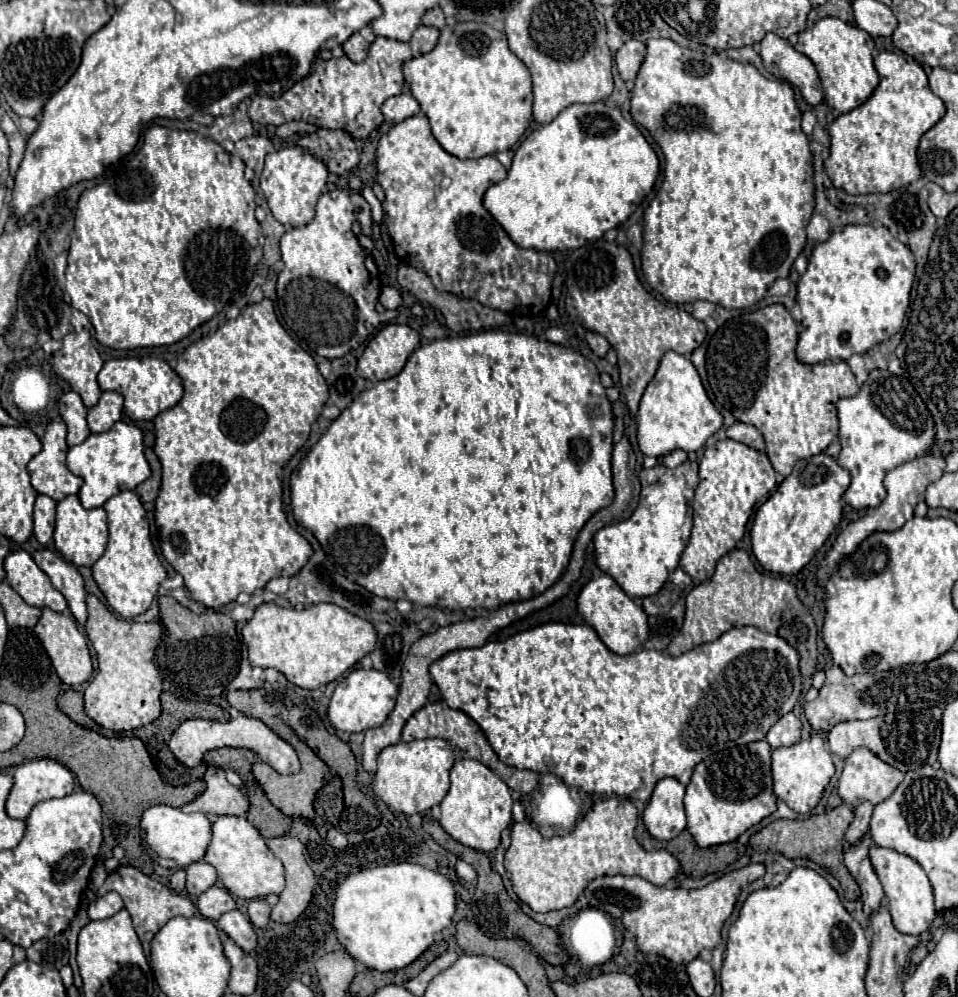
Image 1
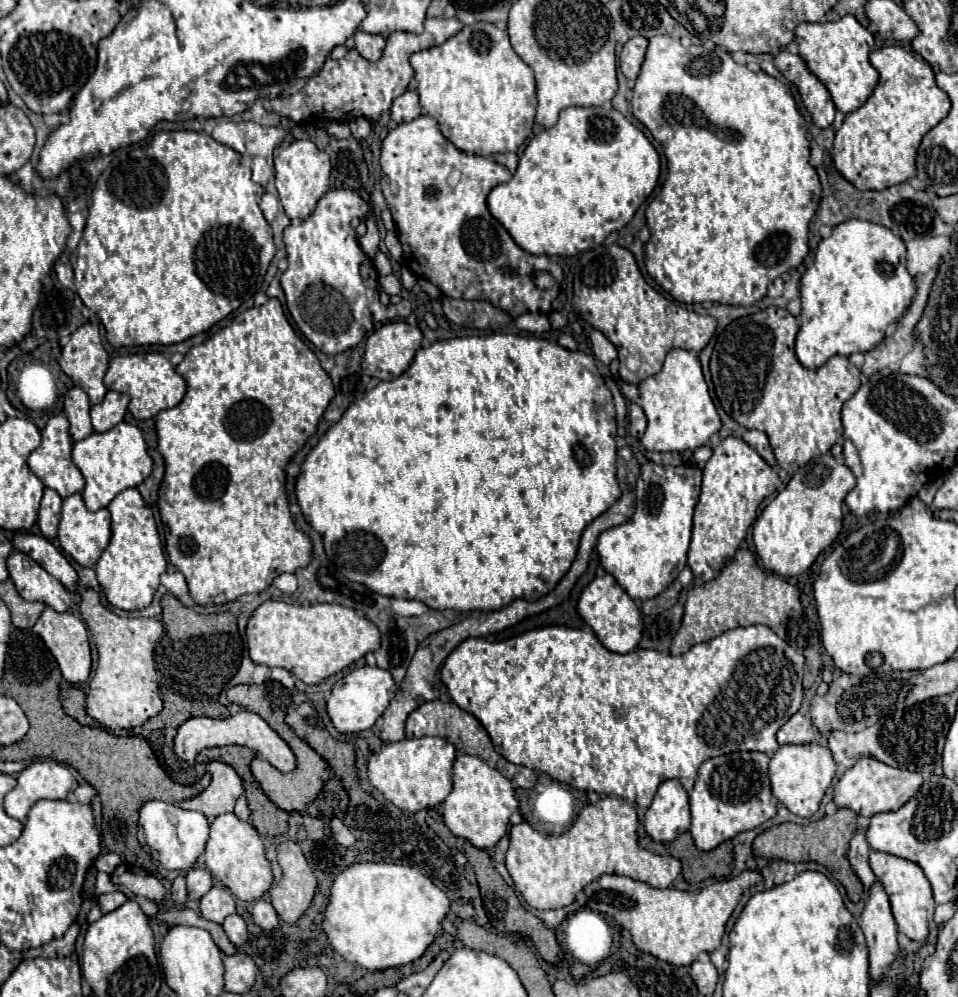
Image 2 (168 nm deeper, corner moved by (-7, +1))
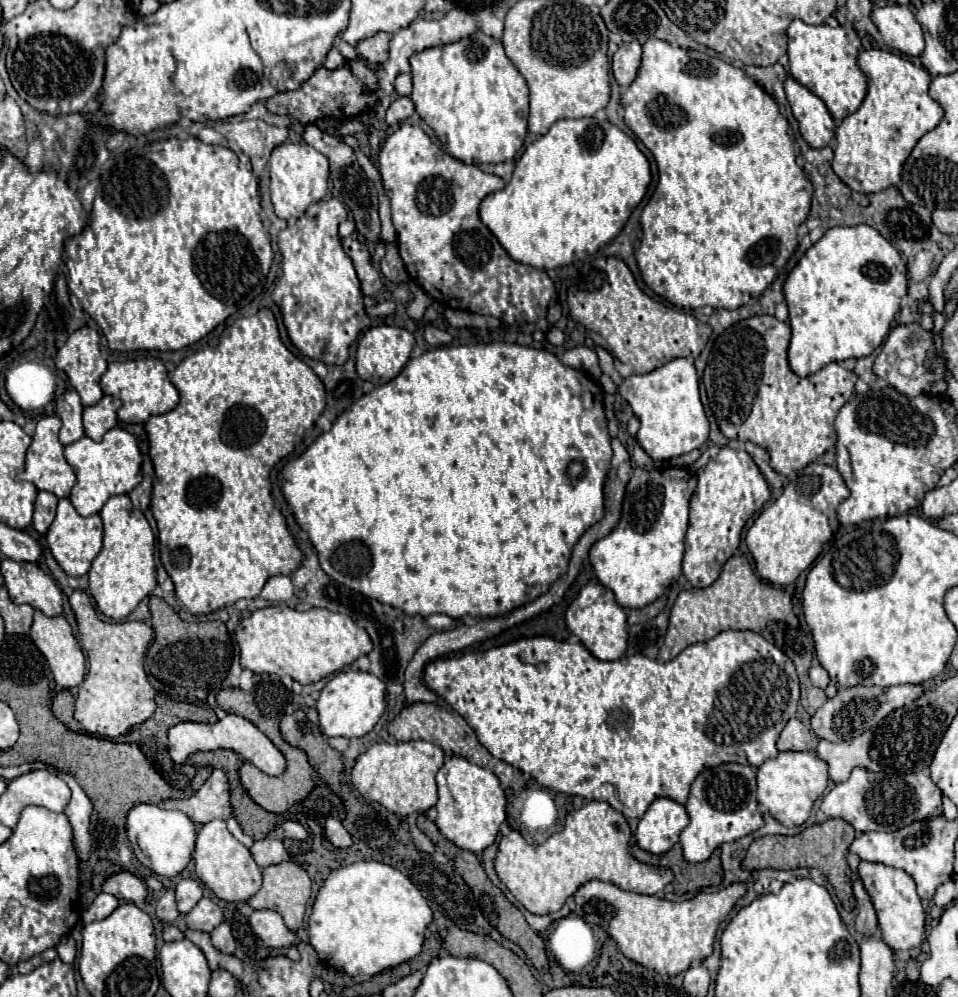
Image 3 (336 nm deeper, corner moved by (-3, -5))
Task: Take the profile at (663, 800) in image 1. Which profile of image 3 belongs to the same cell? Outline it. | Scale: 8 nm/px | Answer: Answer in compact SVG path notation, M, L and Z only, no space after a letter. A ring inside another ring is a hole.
M658 797L640 819L636 841L644 851L660 855L678 843L678 837L686 825L688 813L684 805L674 799Z

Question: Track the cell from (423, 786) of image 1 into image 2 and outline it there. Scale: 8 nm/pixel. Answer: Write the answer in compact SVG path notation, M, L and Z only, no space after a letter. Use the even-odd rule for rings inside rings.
M420 737L386 743L374 751L368 759L370 783L398 809L416 813L420 809L432 809L440 805L452 789L452 763L456 749L442 737Z

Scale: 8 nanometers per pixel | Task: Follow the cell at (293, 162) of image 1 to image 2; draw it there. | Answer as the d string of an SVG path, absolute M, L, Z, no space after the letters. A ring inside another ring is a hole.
M310 139L294 141L288 147L274 149L274 167L276 167L276 189L282 201L282 207L290 219L306 219L314 211L318 199L328 191L330 185L330 157L326 151L320 151Z

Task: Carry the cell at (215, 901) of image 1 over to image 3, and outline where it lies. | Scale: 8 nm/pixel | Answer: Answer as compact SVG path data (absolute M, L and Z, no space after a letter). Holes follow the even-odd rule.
M200 899L198 905L186 915L186 923L192 929L200 929L200 931L212 931L216 925L220 925L224 921L224 913L222 909L210 901L210 899Z

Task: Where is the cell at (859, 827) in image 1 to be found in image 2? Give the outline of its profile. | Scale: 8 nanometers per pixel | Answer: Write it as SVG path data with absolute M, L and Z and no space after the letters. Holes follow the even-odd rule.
M856 831L856 835L850 841L848 859L850 859L850 865L852 865L854 873L862 881L866 893L876 883L876 877L874 877L874 873L870 869L870 863L868 863L868 853L870 853L870 847L868 847L868 841L866 841L866 831Z

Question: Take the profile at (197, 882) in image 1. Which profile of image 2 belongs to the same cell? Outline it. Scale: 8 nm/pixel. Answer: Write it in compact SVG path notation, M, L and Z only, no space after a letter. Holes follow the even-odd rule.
M190 869L186 873L186 885L188 885L188 899L198 901L204 893L212 887L212 875L208 869Z

